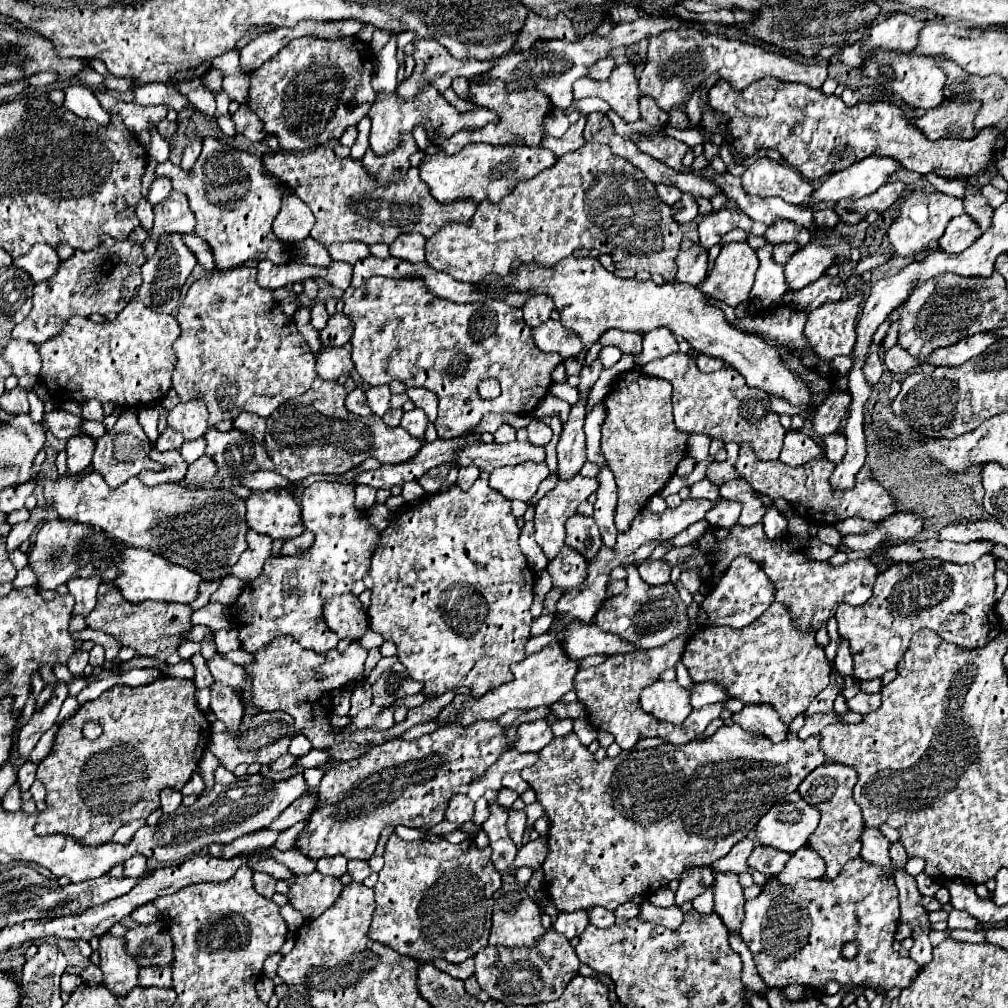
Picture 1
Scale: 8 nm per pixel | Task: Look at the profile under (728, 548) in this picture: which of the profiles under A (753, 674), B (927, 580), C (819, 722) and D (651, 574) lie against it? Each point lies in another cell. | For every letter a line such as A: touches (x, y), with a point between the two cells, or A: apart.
A: touches (791, 616)
B: touches (860, 604)
C: apart
D: touches (668, 562)

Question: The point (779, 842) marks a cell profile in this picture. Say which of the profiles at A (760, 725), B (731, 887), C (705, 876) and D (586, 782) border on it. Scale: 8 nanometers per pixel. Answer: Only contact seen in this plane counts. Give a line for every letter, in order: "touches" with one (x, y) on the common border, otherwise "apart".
A: apart
B: apart
C: apart
D: touches (771, 808)

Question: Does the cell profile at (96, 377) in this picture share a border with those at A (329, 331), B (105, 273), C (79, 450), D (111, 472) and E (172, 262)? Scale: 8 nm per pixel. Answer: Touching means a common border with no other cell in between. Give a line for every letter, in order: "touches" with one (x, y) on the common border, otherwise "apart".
A: apart
B: touches (63, 327)
C: apart
D: touches (128, 407)
E: touches (151, 308)

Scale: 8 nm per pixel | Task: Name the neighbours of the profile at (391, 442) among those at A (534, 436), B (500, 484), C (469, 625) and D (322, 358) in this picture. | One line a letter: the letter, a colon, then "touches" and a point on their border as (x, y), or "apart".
A: apart
B: apart
C: apart
D: touches (326, 379)

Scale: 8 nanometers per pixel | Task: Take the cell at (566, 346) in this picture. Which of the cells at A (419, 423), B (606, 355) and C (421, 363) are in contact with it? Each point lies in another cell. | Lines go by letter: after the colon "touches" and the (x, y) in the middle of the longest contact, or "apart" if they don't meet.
A: apart
B: apart
C: touches (543, 349)

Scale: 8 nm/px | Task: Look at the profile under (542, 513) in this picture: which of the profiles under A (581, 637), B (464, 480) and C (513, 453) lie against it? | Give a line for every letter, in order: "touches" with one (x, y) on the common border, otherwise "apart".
A: apart
B: apart
C: apart

